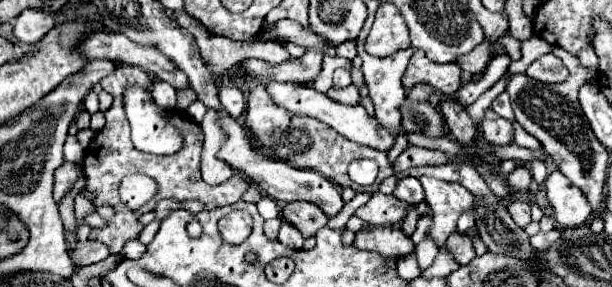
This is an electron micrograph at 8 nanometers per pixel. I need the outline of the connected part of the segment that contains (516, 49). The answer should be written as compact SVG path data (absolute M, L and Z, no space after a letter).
M503 36L503 38L499 38L497 42L507 50L507 54L509 54L513 60L519 60L519 58L521 58L521 44L519 44L519 40L515 40L513 36Z

